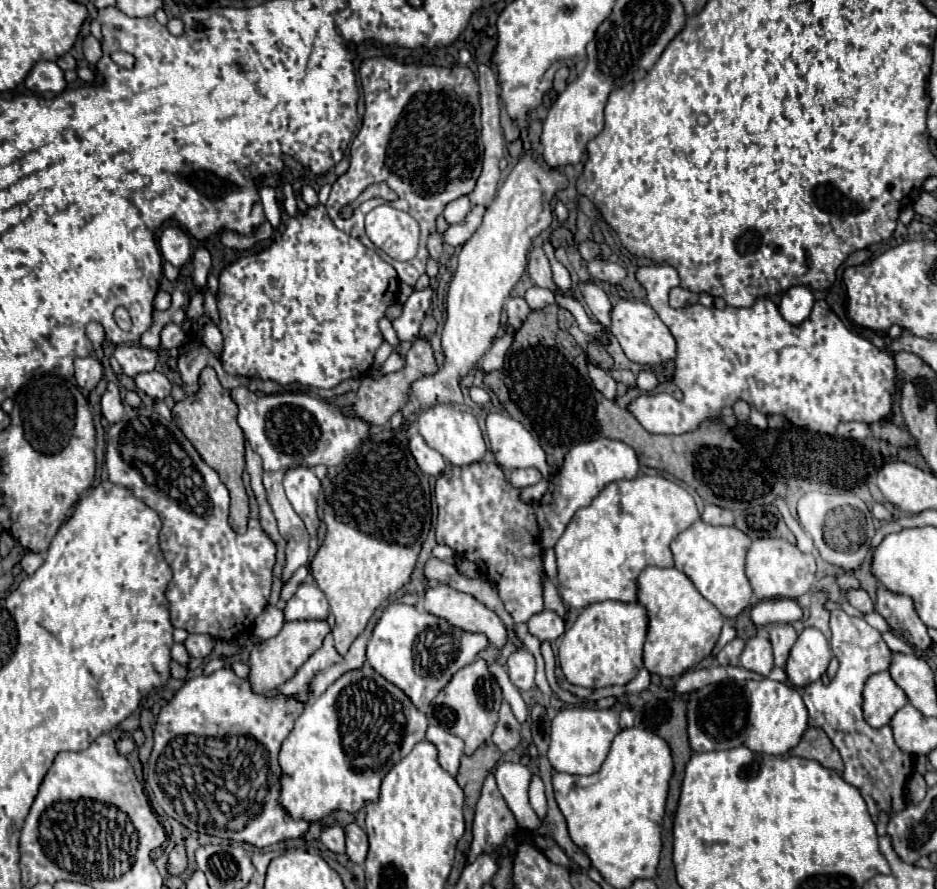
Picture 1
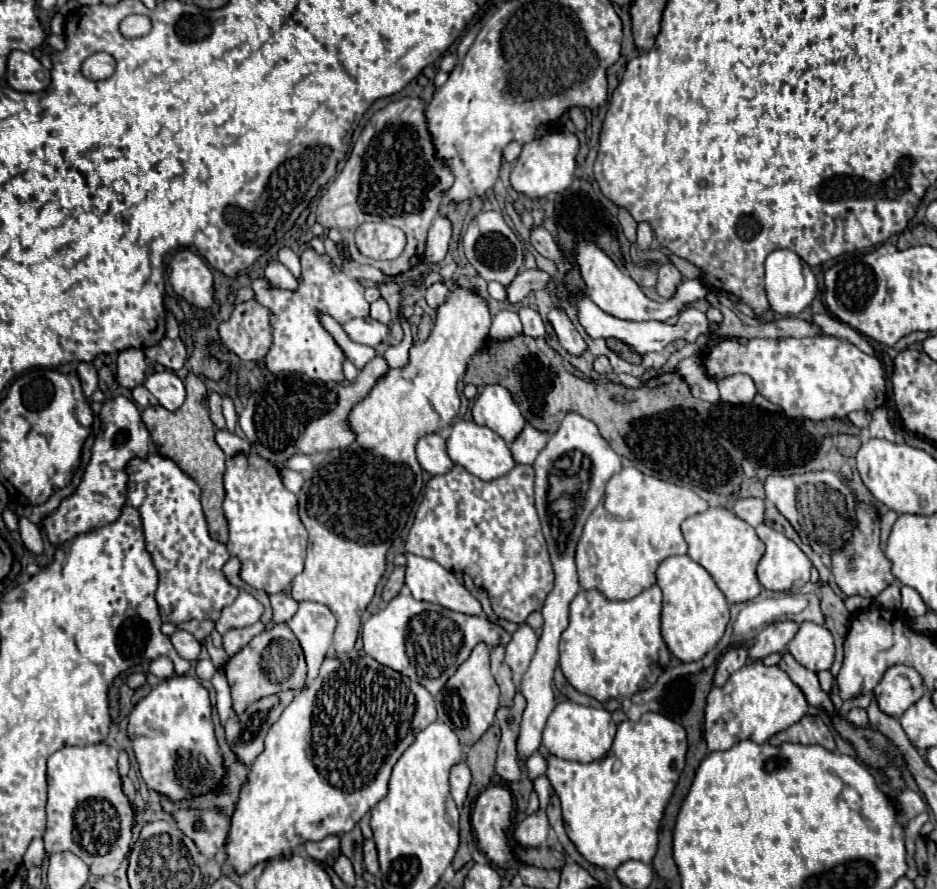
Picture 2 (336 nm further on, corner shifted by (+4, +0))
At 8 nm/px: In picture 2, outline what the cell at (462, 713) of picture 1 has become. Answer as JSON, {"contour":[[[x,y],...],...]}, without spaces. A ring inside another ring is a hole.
{"contour":[[[479,643],[469,659],[455,671],[455,675],[449,677],[445,687],[435,695],[435,707],[439,721],[449,725],[459,743],[463,747],[471,747],[495,721],[495,713],[499,709],[499,687],[497,681],[491,675],[489,669],[489,647],[485,643]]]}

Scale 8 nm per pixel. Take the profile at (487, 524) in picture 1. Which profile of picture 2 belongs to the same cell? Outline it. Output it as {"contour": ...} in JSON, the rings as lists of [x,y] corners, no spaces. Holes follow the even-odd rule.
{"contour":[[[459,465],[445,475],[431,477],[431,481],[425,485],[425,497],[405,543],[409,553],[433,559],[449,571],[469,575],[477,587],[487,591],[493,611],[499,617],[515,623],[525,621],[533,611],[541,611],[545,597],[553,589],[553,567],[533,505],[533,477],[531,465],[515,465],[511,473],[493,481],[481,481]]]}

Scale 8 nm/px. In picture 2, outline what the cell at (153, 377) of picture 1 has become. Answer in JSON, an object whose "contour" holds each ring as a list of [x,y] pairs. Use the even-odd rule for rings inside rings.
{"contour":[[[173,371],[153,373],[147,377],[145,387],[169,411],[177,411],[185,403],[185,385]]]}

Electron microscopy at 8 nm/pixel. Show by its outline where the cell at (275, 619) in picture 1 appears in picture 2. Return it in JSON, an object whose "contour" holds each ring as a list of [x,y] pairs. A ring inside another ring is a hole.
{"contour":[[[241,593],[231,607],[221,613],[221,619],[215,623],[217,631],[223,635],[231,627],[247,627],[261,619],[263,605],[249,593]]]}

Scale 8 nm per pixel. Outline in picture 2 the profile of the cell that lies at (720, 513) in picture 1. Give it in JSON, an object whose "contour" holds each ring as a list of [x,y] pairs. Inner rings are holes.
{"contour":[[[751,497],[749,499],[739,499],[733,507],[733,513],[753,527],[763,523],[763,511],[765,511],[763,499],[751,499]]]}

